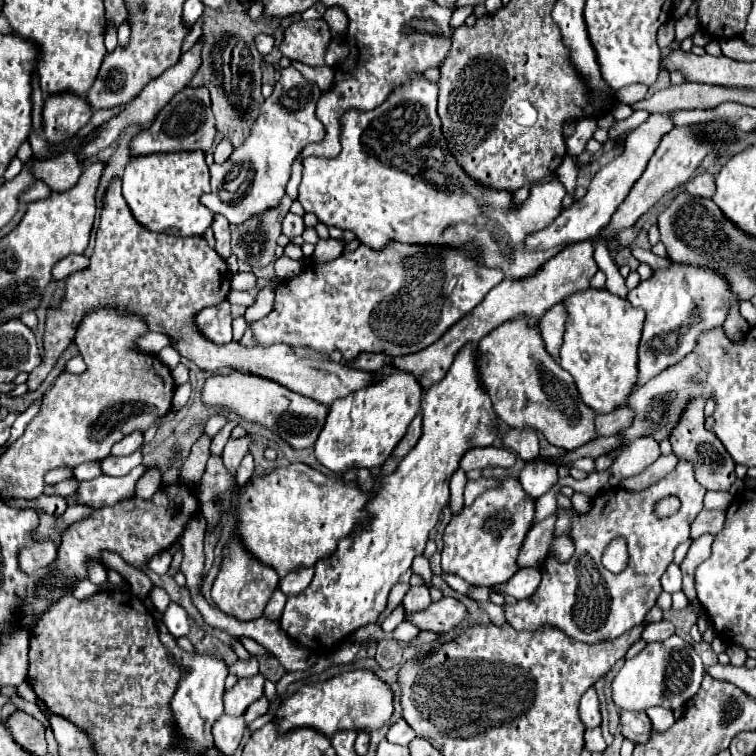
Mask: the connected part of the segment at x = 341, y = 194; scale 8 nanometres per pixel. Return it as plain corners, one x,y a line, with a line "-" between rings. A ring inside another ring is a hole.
415,77
411,81
411,85
403,85
401,89
395,89
395,93
377,109
371,109
371,111
351,111
351,113
345,113
343,115
343,135
341,135
341,153
333,159
325,159
325,157
305,157
303,159
303,181
299,185
299,203
303,205
305,211
309,213
315,213
319,217
319,221
323,221
327,227
339,227
339,229
349,229
357,235
357,239
373,249
381,249
385,247
385,243
389,239
395,239
395,241
401,241
401,243
423,243
423,245
449,245
449,247
463,247
465,243
469,247
473,245
479,245
481,251
483,251
483,263
487,267
499,267
505,271
505,277
527,277
531,273
535,273
547,259
551,259
555,253
561,251
559,249
551,249
551,251
545,251
545,253
525,253
523,251
523,237
527,233
533,233
533,231
539,231
543,227
547,227
559,213
561,213
561,201
563,197
567,195
567,189
563,187
561,181
549,181
549,183
539,183
539,185
533,185
531,187
531,195
527,197
527,201
521,205
519,211
509,211
511,207
511,199
513,195
511,193
495,193
495,189
487,189
487,187
481,187
477,185
473,179
469,179
461,167
457,165
455,157
449,153
447,149
447,143
443,139
443,133
441,133
441,121
437,117
437,85
427,81
425,77

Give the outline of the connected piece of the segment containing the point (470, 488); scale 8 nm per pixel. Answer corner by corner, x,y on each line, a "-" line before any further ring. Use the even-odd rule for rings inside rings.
479,479
479,481
469,481
467,487
465,487
465,505
471,505
483,491
487,489
495,489
499,487
499,479

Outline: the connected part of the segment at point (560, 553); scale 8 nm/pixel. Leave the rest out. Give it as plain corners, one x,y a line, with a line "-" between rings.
555,537
549,553
553,553
561,561
567,561
573,555
573,549
575,547
573,547
573,541
569,537

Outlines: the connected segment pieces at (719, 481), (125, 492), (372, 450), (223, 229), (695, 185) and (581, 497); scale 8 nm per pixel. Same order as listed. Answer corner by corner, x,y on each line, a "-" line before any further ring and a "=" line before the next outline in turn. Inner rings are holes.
693,401
689,403
689,407
685,409
679,425
673,429
671,433
671,445
673,445
673,453
681,459
681,461
691,461
693,469
695,469
695,479
705,487
705,489
713,489
713,491
727,491
733,481
735,481
735,461
731,461
731,455
727,453
727,449
723,447
723,443
705,429
705,415
703,415
703,401
=
139,465
129,475
123,475
123,477
101,475
91,481
83,481
79,489
79,499
81,503
91,505
91,507
115,505
135,495
135,485
147,473
147,469
149,469
147,465
=
387,361
383,369
375,371
375,377
371,385
333,401
329,407
325,425
315,441
315,455
319,463
331,471
343,473
351,467
381,467
421,409
423,387
419,387
419,381
415,381
411,373
399,373
399,369
=
215,215
211,229
213,229
213,233
215,233
215,241
217,241
215,249
221,253
221,257
227,259
227,257
231,255
231,247
229,247
229,239
231,239
231,237
229,237
229,221
227,221
225,217
=
701,173
697,177
693,177
691,181
687,181
685,191
693,197
713,197
715,195
715,177
709,173
=
575,492
571,497
572,505
579,513
586,513
591,509
591,500
593,502
592,498
579,492

